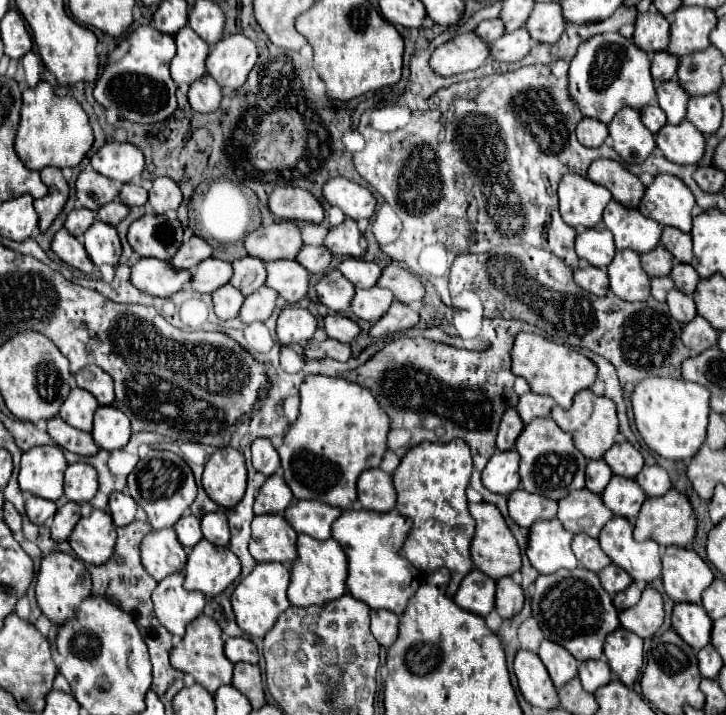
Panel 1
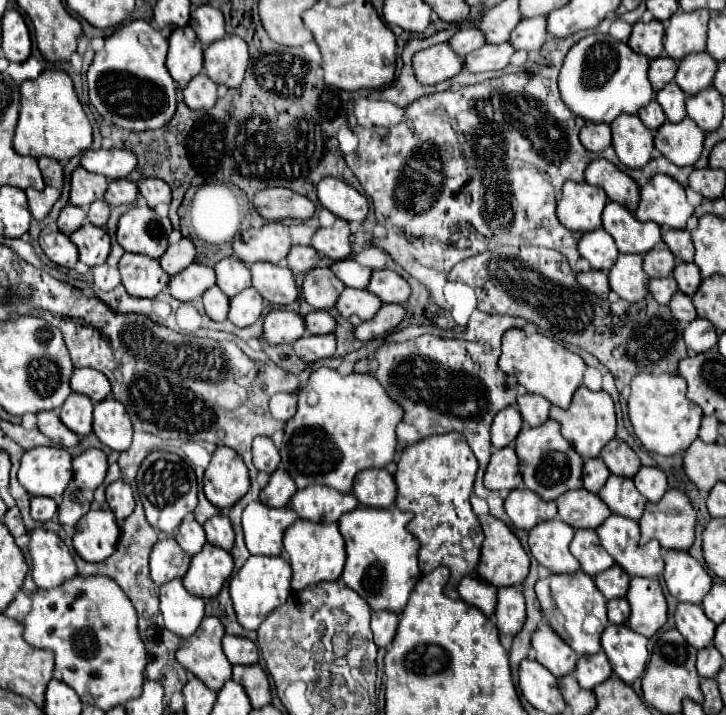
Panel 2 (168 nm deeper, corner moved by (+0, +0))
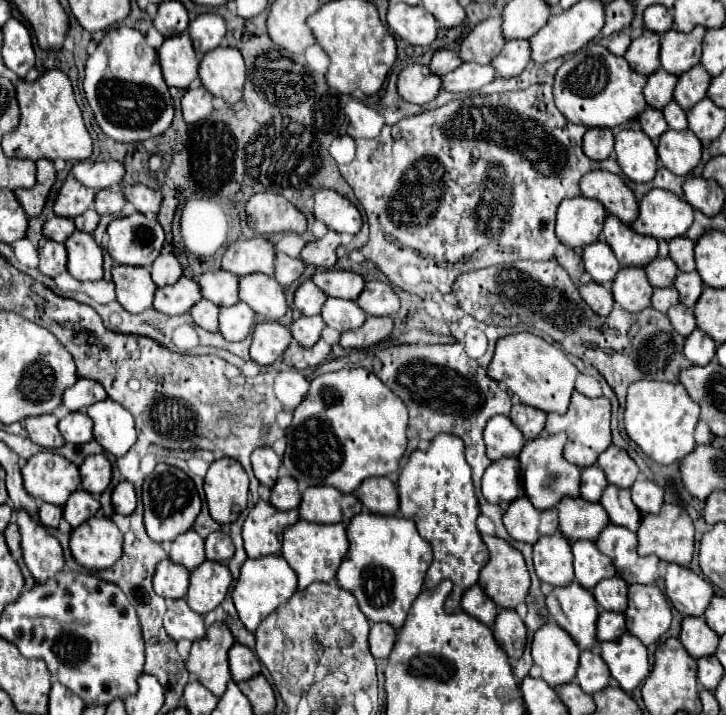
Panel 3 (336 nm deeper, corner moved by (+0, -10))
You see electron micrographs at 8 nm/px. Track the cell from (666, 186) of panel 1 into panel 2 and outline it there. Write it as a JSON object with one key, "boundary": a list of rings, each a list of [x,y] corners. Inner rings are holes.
{"boundary":[[[658,173],[640,189],[636,217],[642,221],[654,221],[672,229],[686,229],[686,221],[692,213],[694,207],[688,203],[684,187],[670,175]]]}

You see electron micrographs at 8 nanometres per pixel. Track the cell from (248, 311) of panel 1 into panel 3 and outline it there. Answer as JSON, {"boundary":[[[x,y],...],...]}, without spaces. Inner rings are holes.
{"boundary":[[[236,303],[232,307],[220,309],[220,335],[226,341],[242,341],[254,325],[254,311],[246,303]]]}

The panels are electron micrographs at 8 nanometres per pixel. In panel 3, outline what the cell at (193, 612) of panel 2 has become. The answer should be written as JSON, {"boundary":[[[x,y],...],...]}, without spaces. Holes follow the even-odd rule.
{"boundary":[[[176,599],[168,605],[168,611],[164,615],[164,629],[174,641],[180,639],[196,641],[206,635],[202,617],[188,607],[186,599]]]}

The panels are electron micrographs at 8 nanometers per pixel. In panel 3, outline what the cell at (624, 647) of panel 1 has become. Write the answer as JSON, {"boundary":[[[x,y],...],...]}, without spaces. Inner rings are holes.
{"boundary":[[[624,633],[616,641],[602,643],[602,659],[626,693],[636,689],[648,675],[646,645],[630,633]]]}

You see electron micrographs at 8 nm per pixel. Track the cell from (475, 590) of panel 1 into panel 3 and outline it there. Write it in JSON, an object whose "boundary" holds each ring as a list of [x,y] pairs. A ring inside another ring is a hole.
{"boundary":[[[474,585],[470,587],[464,595],[462,595],[462,609],[476,617],[478,621],[482,621],[484,625],[492,627],[494,625],[494,619],[498,615],[498,607],[494,605],[494,601],[482,591],[480,585]]]}

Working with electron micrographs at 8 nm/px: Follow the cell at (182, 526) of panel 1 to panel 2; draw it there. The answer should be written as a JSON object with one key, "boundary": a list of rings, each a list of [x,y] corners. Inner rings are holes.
{"boundary":[[[184,519],[178,527],[178,535],[176,535],[176,541],[178,545],[188,553],[188,555],[194,555],[202,549],[202,545],[206,543],[206,537],[204,537],[204,529],[200,523],[196,521],[188,521]]]}

